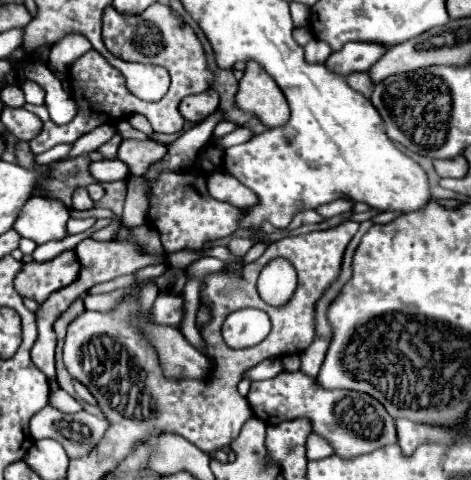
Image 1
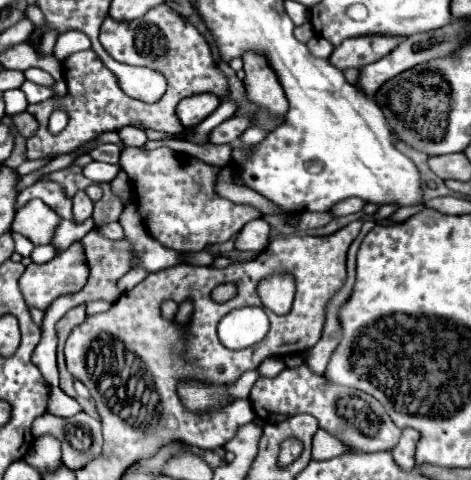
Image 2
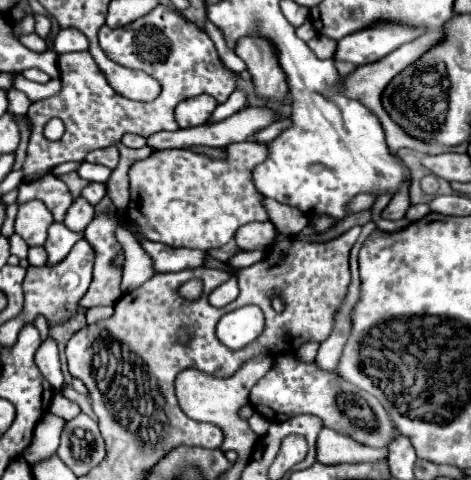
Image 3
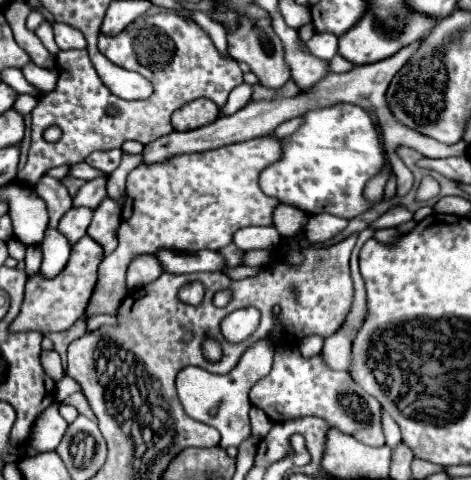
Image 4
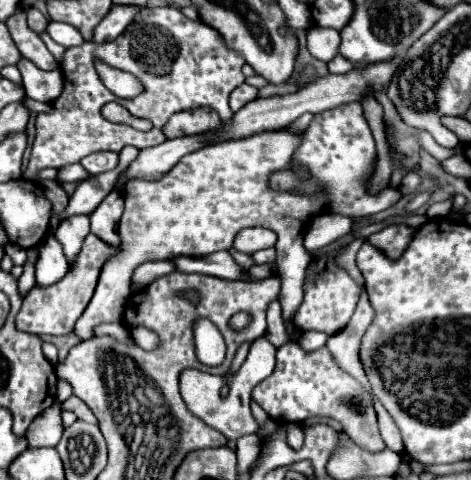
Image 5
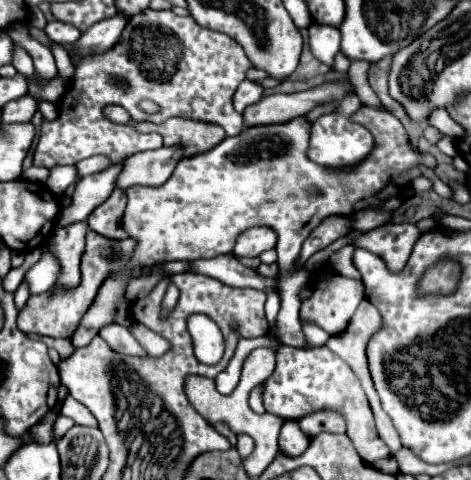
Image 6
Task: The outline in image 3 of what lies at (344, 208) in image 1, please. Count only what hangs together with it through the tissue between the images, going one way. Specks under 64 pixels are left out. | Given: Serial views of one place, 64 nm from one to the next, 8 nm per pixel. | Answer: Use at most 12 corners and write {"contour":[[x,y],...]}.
{"contour":[[358,194],[350,202],[350,212],[370,210],[376,196]]}

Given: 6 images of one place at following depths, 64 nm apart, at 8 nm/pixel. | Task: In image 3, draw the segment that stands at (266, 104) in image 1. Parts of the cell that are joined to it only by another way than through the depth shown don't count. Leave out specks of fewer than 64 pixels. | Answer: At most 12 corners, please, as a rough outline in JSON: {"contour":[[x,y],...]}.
{"contour":[[244,36],[234,54],[246,62],[260,96],[284,100],[288,82],[276,48]]}

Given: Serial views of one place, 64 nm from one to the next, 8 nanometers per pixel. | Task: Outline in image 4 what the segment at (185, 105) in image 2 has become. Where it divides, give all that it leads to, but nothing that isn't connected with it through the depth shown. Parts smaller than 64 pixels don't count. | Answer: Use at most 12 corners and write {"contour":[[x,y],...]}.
{"contour":[[194,100],[172,114],[176,132],[196,130],[220,116],[212,100]]}

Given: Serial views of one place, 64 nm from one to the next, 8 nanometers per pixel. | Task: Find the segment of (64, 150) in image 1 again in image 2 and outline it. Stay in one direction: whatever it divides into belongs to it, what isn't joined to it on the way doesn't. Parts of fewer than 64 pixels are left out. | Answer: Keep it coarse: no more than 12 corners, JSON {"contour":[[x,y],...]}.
{"contour":[[53,158],[26,160],[15,171],[19,176],[40,169]]}

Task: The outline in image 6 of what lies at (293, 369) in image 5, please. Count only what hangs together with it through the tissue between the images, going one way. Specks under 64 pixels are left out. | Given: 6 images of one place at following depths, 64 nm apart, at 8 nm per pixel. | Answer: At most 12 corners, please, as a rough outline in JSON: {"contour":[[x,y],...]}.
{"contour":[[326,346],[278,350],[266,412],[340,410],[364,462],[390,454],[358,376]]}

